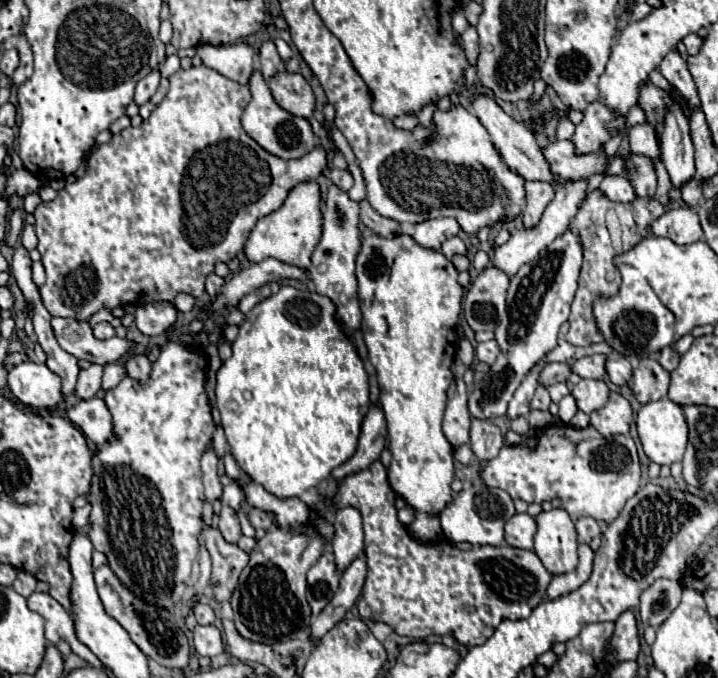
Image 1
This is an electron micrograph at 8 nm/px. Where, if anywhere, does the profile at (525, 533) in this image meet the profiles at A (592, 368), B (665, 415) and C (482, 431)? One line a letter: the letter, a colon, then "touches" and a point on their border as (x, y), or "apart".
A: apart
B: apart
C: apart

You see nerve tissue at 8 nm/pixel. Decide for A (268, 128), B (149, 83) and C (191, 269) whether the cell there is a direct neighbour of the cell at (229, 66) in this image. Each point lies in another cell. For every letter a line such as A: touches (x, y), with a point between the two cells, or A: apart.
A: touches (250, 76)
B: apart
C: touches (224, 75)

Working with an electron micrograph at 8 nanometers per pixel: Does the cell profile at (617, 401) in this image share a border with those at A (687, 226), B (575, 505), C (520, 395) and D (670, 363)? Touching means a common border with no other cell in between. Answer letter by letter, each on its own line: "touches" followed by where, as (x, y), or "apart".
A: apart
B: touches (599, 431)
C: apart
D: apart

